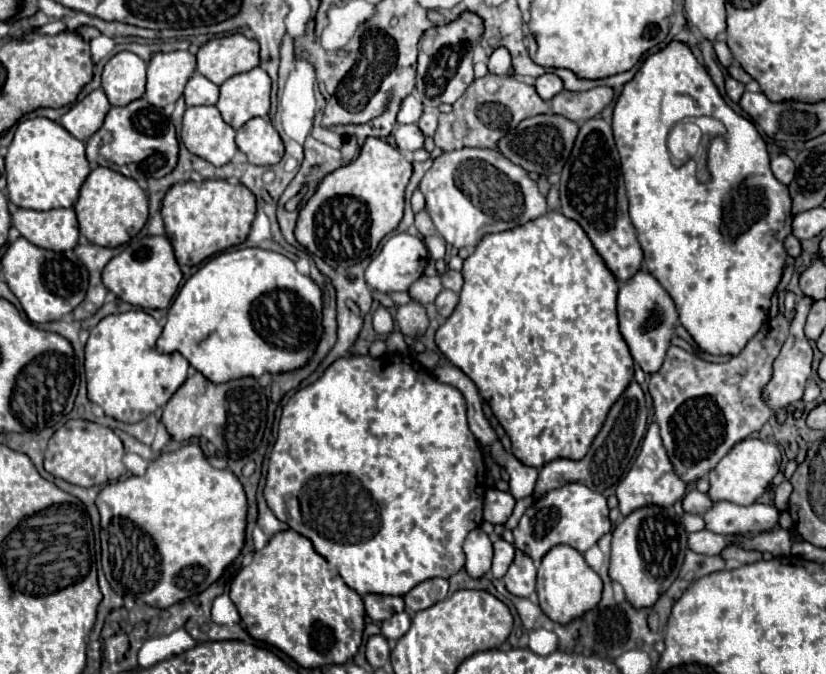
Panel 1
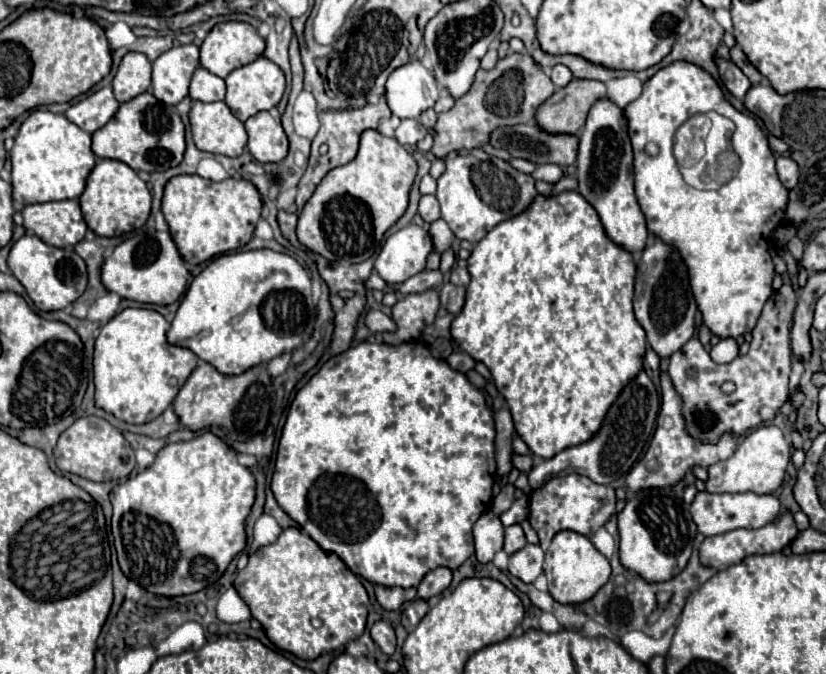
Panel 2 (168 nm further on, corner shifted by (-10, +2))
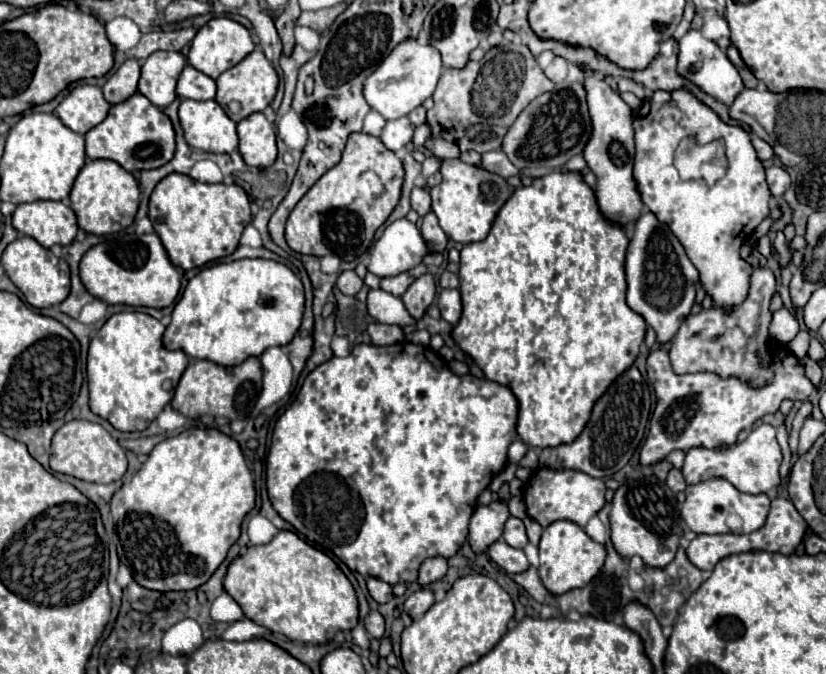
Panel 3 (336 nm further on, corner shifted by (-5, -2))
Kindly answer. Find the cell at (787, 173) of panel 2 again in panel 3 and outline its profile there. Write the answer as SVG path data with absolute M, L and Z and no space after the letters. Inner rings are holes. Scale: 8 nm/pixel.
M782 166L766 168L766 180L768 180L772 196L776 198L780 198L790 188L790 174Z

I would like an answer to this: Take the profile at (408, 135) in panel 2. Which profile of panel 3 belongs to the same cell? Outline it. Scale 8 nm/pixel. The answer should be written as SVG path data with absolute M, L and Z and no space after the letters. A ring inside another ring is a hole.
M404 116L404 118L396 118L396 120L388 120L382 134L380 134L380 140L384 142L384 146L392 152L398 152L400 148L404 148L410 140L412 140L412 132L414 132L414 126L412 122Z

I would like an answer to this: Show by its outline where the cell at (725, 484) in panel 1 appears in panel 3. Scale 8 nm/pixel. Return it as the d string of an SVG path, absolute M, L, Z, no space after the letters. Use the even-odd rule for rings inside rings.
M760 424L734 448L720 450L720 452L706 450L706 448L688 450L682 474L686 478L686 484L698 484L700 480L710 480L718 476L718 478L726 478L740 492L764 494L780 484L780 474L778 474L780 462L782 462L782 452L776 442L776 430L770 424Z

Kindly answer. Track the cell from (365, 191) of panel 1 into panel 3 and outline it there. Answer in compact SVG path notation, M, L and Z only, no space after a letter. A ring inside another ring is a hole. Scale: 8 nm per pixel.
M352 134L342 152L342 160L330 168L296 204L286 222L286 242L298 254L310 256L328 256L334 254L344 262L358 260L366 248L372 244L374 232L388 220L392 210L396 208L402 194L402 160L388 150L380 138L370 134Z

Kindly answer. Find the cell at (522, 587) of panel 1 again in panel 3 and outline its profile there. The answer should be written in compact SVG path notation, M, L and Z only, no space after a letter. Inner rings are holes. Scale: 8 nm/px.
M504 540L494 542L494 544L488 548L488 554L490 554L490 558L492 558L502 570L506 570L508 574L522 574L522 572L526 572L526 568L530 566L530 562L528 562L524 550L512 548L512 546L508 546Z

